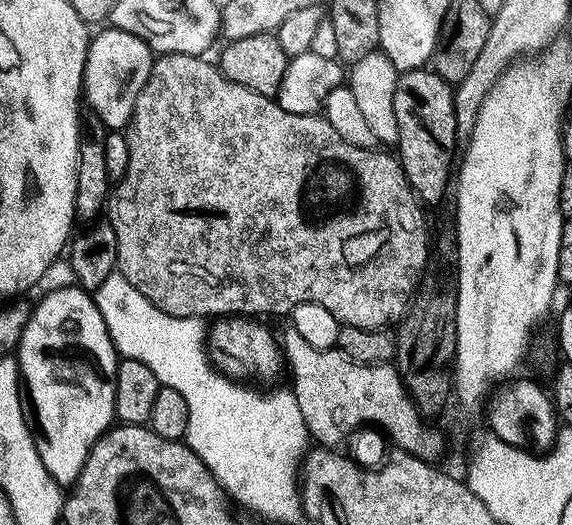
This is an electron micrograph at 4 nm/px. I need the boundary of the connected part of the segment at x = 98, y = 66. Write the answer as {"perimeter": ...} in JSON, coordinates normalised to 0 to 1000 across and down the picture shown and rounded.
{"perimeter":[[[185,51],[178,63],[161,65],[149,107],[145,185],[187,244],[212,250],[224,238],[269,114],[271,103],[257,80],[222,59]]]}

